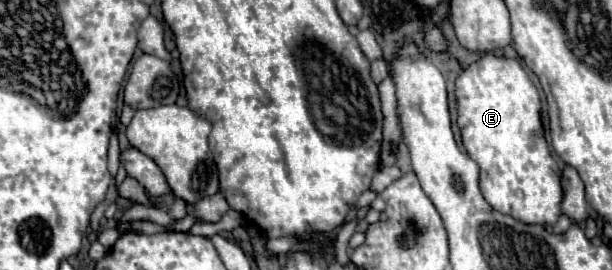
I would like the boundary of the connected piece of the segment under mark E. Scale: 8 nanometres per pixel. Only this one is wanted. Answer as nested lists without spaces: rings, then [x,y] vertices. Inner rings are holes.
[[[486,53],[456,77],[454,93],[458,103],[458,127],[462,145],[480,167],[480,191],[484,199],[496,211],[522,223],[540,223],[550,227],[560,217],[562,187],[558,165],[552,161],[548,151],[546,134],[550,134],[550,121],[547,115],[543,115],[540,95],[533,83],[536,79],[536,75],[520,60]]]

